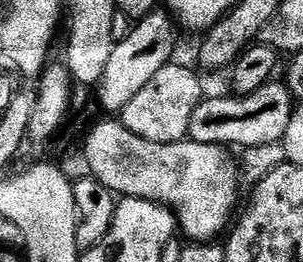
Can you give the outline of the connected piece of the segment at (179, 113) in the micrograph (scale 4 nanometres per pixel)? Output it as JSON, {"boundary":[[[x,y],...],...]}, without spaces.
{"boundary":[[[169,64],[133,96],[125,109],[121,112],[121,125],[129,132],[141,136],[145,140],[153,140],[157,144],[182,142],[190,132],[189,124],[193,117],[193,110],[205,98],[203,86],[199,83],[200,75],[187,66]]]}

